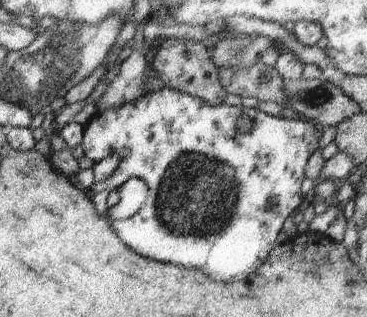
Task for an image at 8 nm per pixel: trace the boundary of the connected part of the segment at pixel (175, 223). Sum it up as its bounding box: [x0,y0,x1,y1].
[82,87,322,281]

